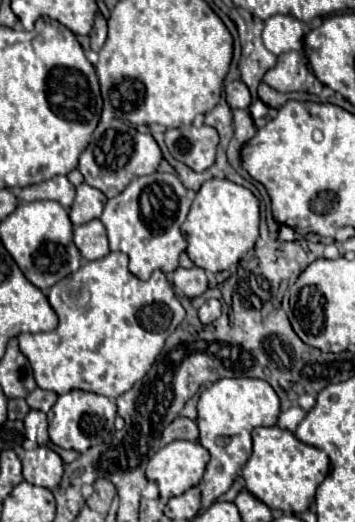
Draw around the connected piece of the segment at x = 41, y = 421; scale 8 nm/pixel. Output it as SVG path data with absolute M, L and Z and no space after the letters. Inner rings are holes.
M30 411L23 422L26 439L31 441L37 440L39 445L48 442L48 420L46 413L42 411Z

